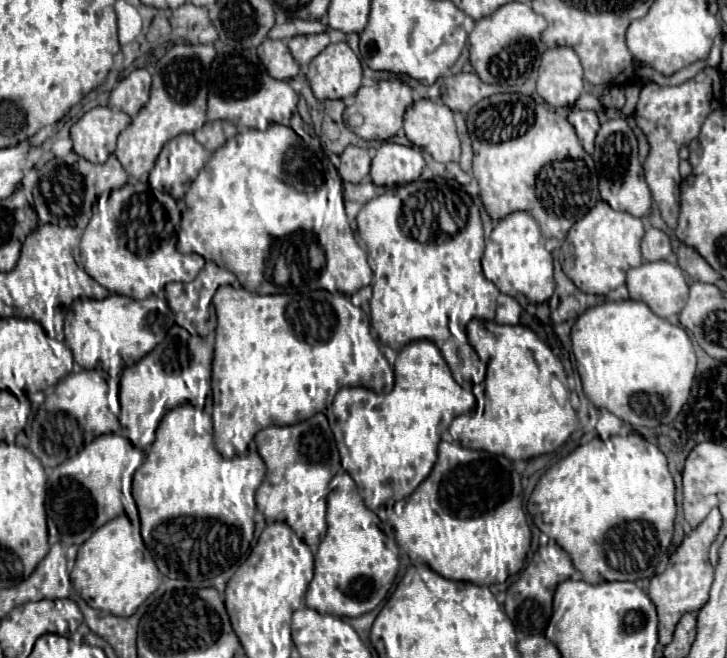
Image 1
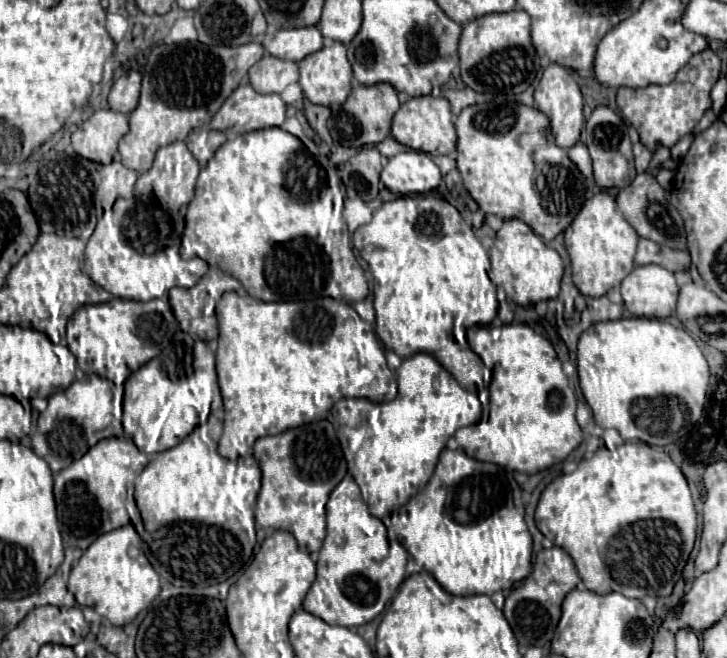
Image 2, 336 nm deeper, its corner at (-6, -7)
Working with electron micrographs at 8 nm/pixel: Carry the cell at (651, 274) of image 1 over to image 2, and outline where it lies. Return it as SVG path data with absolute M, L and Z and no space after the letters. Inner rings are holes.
M660 265L634 267L634 271L622 281L622 299L624 307L634 317L666 319L676 311L676 277Z

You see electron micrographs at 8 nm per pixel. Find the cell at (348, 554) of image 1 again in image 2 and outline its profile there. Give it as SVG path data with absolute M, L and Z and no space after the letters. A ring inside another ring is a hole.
M350 475L330 493L326 515L328 535L320 557L318 553L318 573L306 593L303 608L330 625L358 627L380 615L390 597L396 595L398 585L406 578L408 553L401 543L388 537L384 523L368 513L366 503L360 499L360 489Z

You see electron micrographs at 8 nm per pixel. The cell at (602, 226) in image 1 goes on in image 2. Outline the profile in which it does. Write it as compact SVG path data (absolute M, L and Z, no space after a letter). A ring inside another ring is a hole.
M602 191L588 199L572 221L572 227L564 233L566 251L572 261L572 277L578 291L586 297L602 297L608 289L622 283L622 279L634 269L634 255L638 233L620 213L616 199Z

